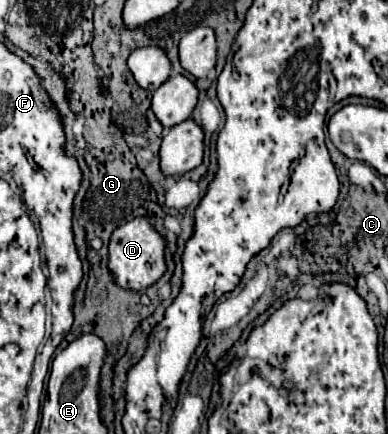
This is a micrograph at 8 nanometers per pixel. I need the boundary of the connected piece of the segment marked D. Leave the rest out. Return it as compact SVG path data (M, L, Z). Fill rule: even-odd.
M137 217L133 221L123 223L123 227L117 227L111 233L107 267L115 275L115 283L119 283L119 287L129 291L143 291L165 273L163 255L165 255L163 237L153 229L153 223L149 221L149 217Z

